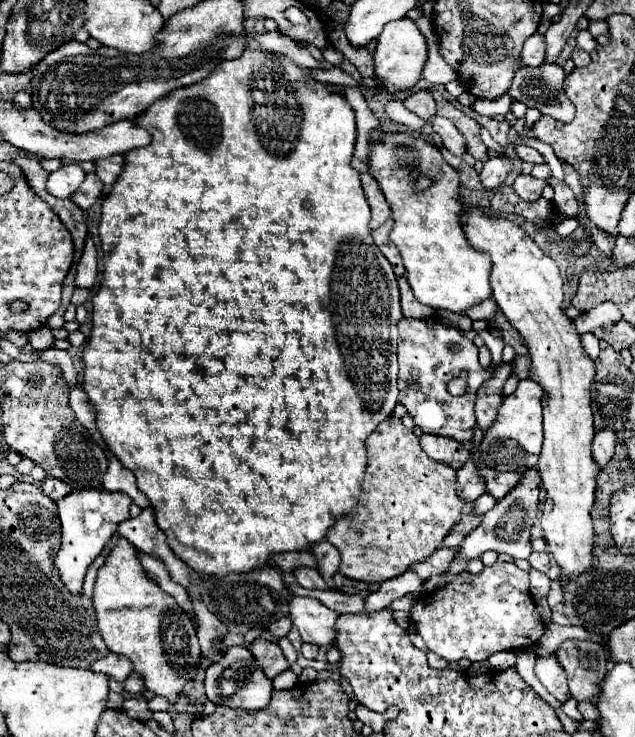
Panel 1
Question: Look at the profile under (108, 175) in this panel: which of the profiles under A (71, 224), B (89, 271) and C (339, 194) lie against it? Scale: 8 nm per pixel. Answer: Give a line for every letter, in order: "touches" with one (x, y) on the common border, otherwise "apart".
A: apart
B: apart
C: touches (120, 174)

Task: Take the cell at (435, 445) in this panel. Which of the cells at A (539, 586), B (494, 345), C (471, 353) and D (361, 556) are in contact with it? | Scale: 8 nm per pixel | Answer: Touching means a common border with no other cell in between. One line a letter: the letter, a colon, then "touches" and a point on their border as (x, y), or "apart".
A: apart
B: apart
C: touches (446, 436)
D: touches (434, 458)

